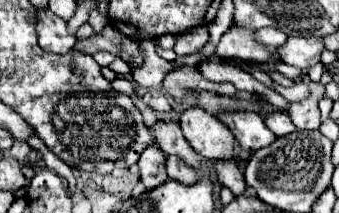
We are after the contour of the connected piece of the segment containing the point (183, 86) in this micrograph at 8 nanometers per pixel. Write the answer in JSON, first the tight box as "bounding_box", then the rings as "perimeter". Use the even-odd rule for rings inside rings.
{"bounding_box":[163,65,213,101],"perimeter":[[[189,65],[175,67],[171,73],[167,73],[163,83],[165,83],[165,89],[177,101],[181,101],[191,89],[195,89],[195,91],[211,91],[211,87],[213,87],[213,83],[203,79],[203,75],[195,67],[189,67]]]}

